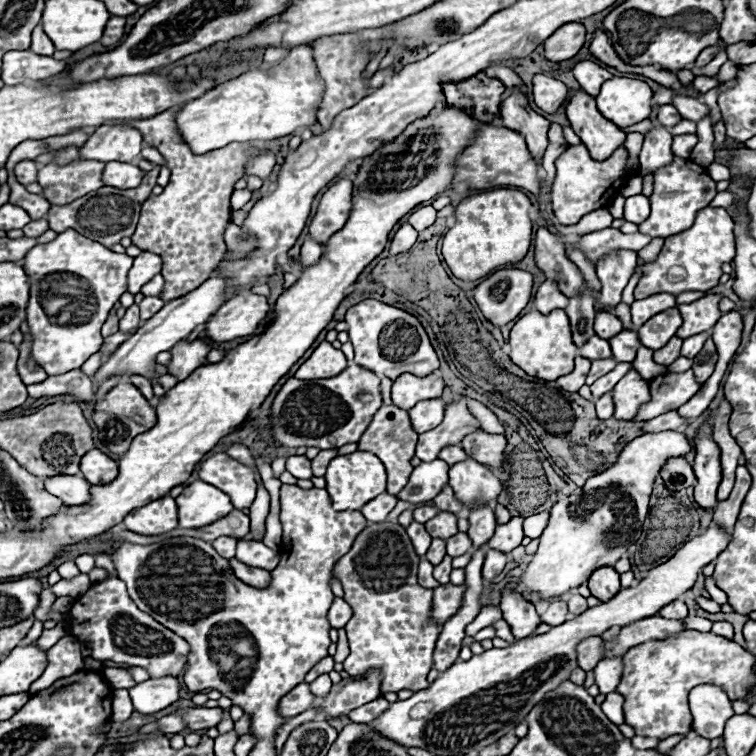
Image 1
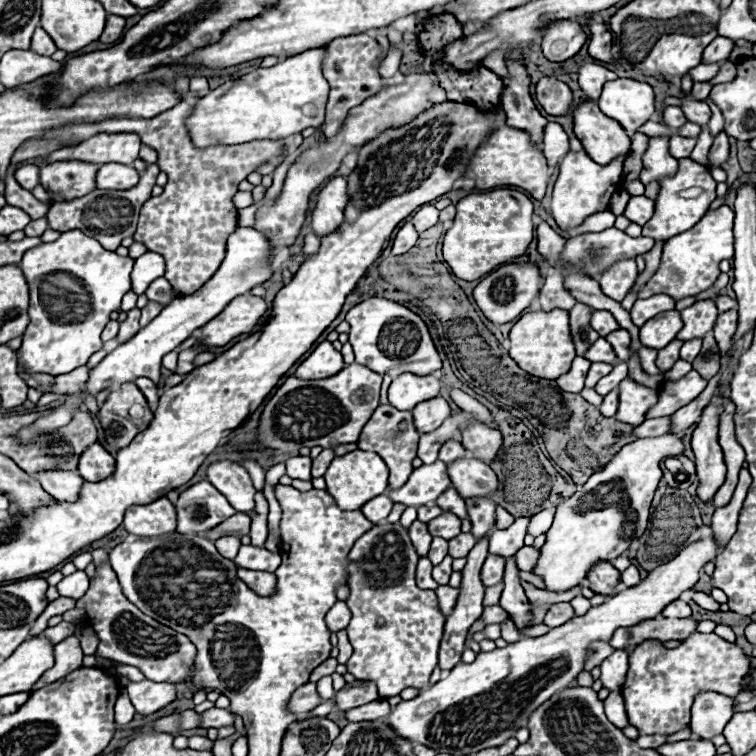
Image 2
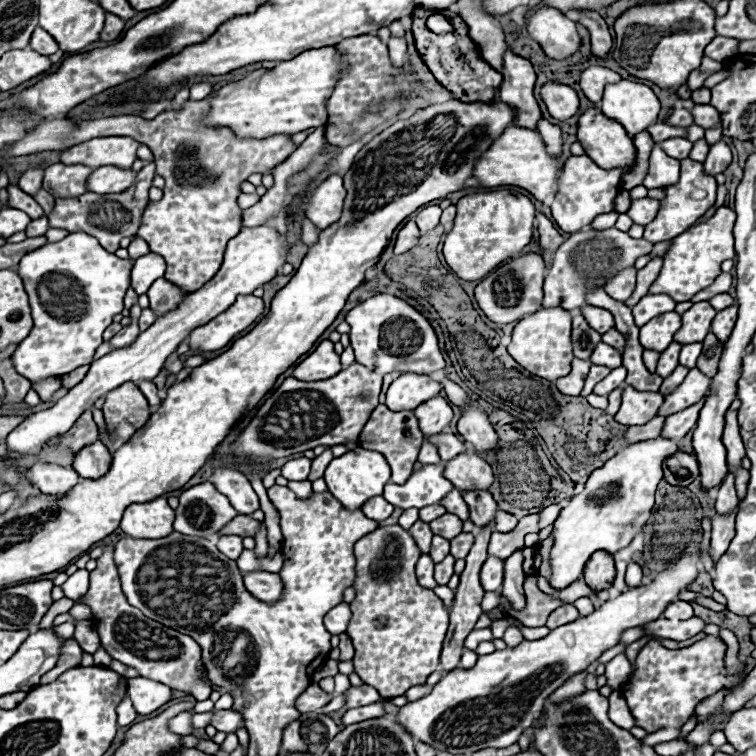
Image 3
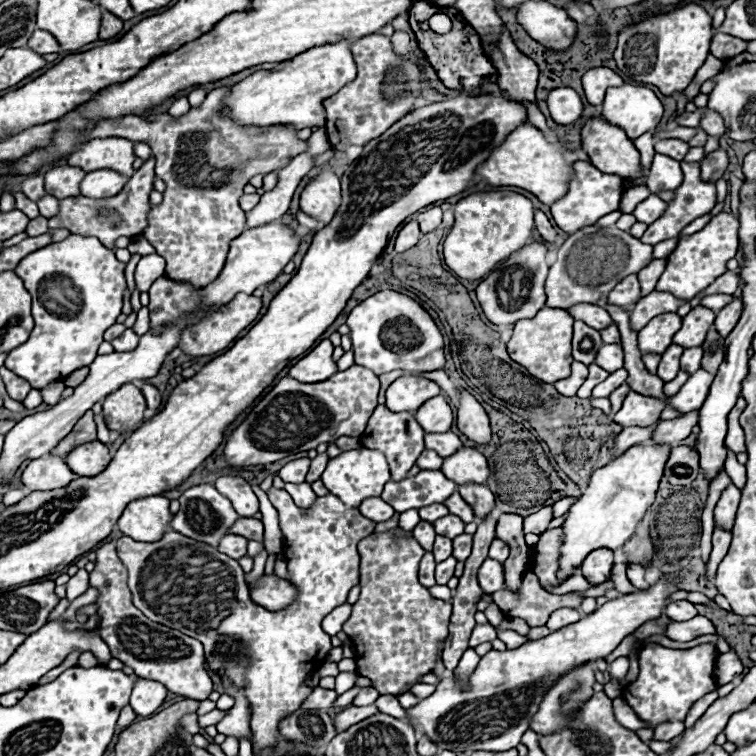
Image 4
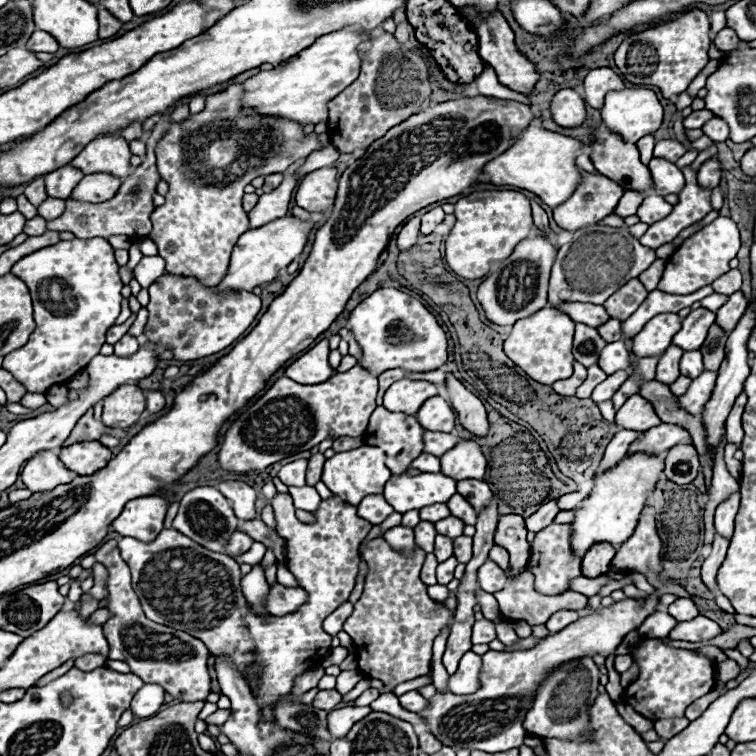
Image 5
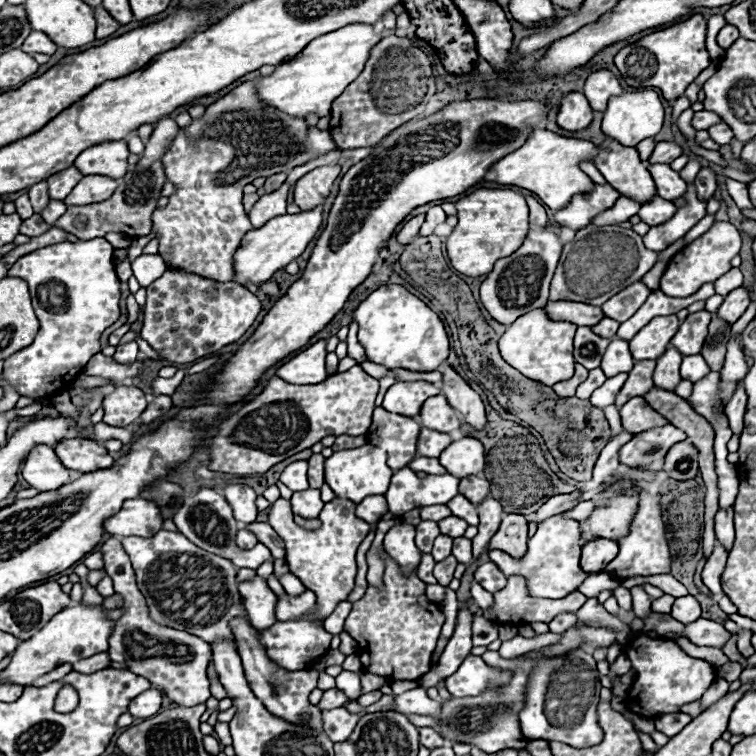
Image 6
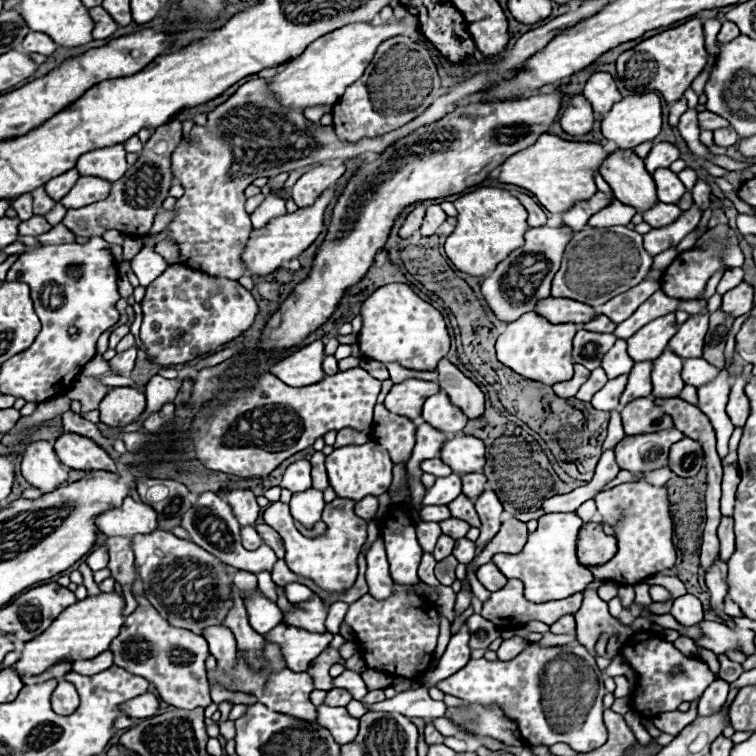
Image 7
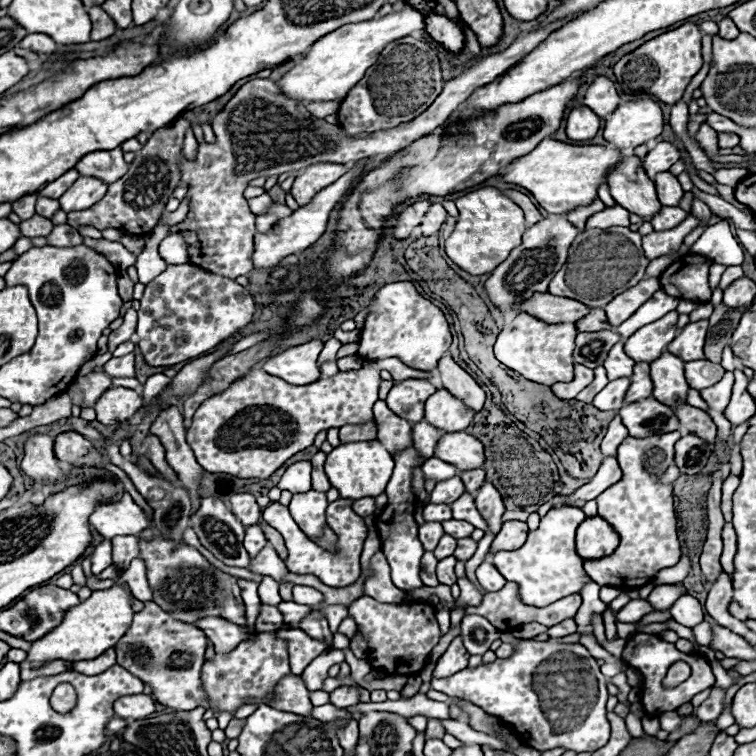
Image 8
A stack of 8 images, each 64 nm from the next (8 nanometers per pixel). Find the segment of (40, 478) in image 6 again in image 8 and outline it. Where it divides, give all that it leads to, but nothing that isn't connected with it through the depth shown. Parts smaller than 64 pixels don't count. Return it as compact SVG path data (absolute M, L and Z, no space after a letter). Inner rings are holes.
M32 434L24 442L24 458L20 468L36 482L42 478L52 478L50 482L56 482L62 476L62 468L52 452L52 442L54 438L48 434Z

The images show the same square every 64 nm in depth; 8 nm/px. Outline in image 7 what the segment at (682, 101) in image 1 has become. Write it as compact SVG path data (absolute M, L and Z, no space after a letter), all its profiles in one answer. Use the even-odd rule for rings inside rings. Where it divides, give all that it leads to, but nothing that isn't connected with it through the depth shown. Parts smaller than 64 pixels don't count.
M720 128L720 130L714 130L714 142L718 146L734 146L738 142L738 134L732 130L732 128Z

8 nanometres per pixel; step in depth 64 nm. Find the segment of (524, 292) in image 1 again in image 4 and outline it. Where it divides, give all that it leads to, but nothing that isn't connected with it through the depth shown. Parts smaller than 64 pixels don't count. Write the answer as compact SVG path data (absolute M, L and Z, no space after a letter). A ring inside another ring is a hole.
M530 240L520 250L516 250L508 260L496 264L496 268L488 274L488 278L480 282L480 286L476 288L476 296L490 322L514 324L522 318L534 316L538 310L546 306L546 292L544 292L544 282L548 276L546 254L548 248L544 242Z

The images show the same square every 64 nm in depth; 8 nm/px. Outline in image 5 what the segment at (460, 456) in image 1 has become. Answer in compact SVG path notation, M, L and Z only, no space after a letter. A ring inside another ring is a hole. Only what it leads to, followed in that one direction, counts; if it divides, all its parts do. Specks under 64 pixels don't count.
M424 430L422 442L424 442L424 450L422 452L434 454L434 456L442 456L454 444L458 444L458 438L454 434L446 434L446 432L430 432L430 430Z

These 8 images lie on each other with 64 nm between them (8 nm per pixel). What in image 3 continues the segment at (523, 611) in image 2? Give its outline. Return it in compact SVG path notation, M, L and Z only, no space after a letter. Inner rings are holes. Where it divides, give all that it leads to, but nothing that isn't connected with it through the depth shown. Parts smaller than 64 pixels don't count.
M522 548L516 550L506 562L504 562L504 590L502 594L510 600L512 608L522 608L524 604L524 590L522 590L522 582L526 578L524 570L522 570Z

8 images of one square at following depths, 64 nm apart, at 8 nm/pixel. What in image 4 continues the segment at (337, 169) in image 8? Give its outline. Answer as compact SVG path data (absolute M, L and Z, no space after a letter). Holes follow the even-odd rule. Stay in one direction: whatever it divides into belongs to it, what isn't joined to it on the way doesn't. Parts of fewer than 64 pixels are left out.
M332 170L314 176L300 194L300 208L328 224L340 204L340 178Z

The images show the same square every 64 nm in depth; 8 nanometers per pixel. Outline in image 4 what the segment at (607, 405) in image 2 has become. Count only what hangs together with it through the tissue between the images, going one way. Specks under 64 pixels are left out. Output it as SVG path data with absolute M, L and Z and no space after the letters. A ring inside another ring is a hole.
M622 384L622 388L616 388L612 394L610 394L610 402L612 402L612 412L618 412L618 408L622 406L622 400L626 398L626 394L630 392L630 386L628 384Z

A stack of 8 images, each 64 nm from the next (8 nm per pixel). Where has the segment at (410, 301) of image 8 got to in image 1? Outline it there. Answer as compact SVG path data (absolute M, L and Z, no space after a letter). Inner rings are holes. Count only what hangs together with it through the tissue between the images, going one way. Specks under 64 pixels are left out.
M362 300L346 312L346 322L350 326L350 342L354 344L354 362L376 372L380 378L396 378L402 372L414 372L414 376L426 376L440 368L440 360L430 344L424 326L416 316L394 308L378 300Z

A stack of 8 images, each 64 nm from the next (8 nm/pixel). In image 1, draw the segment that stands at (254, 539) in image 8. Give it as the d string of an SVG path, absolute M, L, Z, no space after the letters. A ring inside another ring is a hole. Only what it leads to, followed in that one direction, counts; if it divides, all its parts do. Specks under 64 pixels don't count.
M220 536L218 540L212 542L212 546L216 548L216 552L218 552L222 558L234 558L234 554L236 554L236 544L238 544L238 540L236 540L236 538L230 538L230 536Z

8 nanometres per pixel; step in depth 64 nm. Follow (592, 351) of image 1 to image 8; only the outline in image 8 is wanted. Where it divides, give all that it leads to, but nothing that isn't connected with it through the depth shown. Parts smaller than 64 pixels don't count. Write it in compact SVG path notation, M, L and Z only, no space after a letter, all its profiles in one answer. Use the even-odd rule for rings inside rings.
M618 342L606 362L604 362L604 368L608 370L608 380L618 380L618 378L630 378L632 376L632 368L634 368L634 360L630 356L624 354L624 342Z

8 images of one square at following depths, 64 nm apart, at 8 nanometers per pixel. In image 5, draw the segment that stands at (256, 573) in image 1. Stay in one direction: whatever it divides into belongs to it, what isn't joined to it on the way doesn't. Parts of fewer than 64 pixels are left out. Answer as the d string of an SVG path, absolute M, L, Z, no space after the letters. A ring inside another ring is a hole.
M276 584L270 588L266 606L272 616L286 616L290 612L296 612L302 604L306 604L308 602L306 598L308 598L308 592L302 588L284 588Z

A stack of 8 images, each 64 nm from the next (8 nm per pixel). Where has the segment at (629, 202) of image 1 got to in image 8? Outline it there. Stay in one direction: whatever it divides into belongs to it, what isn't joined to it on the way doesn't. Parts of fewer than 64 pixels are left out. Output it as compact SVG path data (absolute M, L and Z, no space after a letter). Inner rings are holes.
M662 206L660 214L656 214L650 222L652 222L654 230L662 232L662 230L668 230L668 228L676 228L686 216L688 216L688 212L678 208L678 206Z

